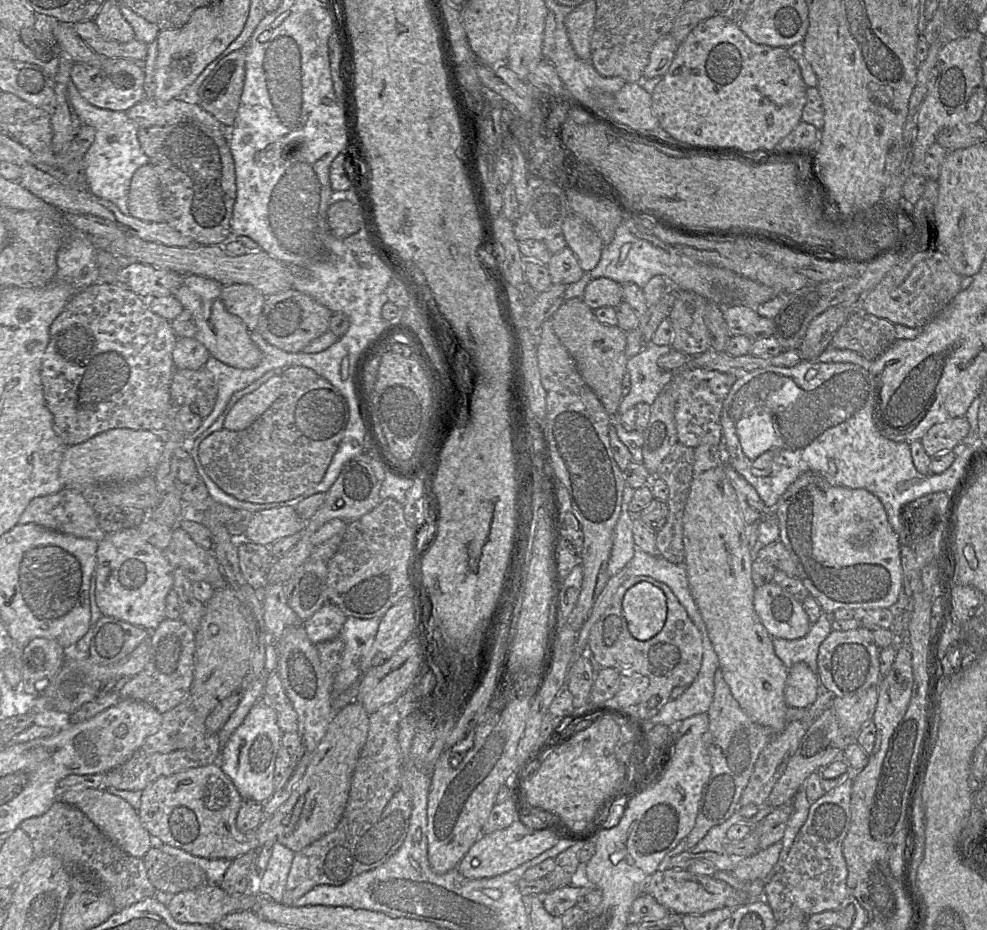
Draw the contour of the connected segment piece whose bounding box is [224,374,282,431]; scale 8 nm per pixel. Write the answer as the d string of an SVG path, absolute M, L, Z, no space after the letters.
M276 374L255 391L243 396L227 415L224 428L241 431L251 426L278 398L281 374Z

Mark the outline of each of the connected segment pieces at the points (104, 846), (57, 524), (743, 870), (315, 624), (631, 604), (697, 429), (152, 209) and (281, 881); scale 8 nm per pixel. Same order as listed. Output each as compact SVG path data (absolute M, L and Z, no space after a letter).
M57 800L45 814L25 820L20 828L32 840L34 858L56 856L62 861L72 893L91 892L107 896L118 912L145 898L154 897L157 891L149 880L142 858L121 850L84 813L63 801Z
M64 487L57 493L33 499L20 516L18 523L34 523L50 530L91 539L98 543L106 536L98 524L97 513L86 501L80 490L69 487Z
M780 841L744 858L732 871L733 875L741 881L766 880L778 862L781 849Z
M325 602L303 626L311 642L319 643L339 637L347 616L335 604Z
M643 581L627 591L622 610L631 635L648 641L664 628L668 616L667 598L659 587Z
M693 366L674 372L671 382L672 388L677 391L674 416L678 443L692 448L704 444L722 446L721 411L736 380L733 374Z
M149 163L134 173L128 195L129 214L149 222L166 222L159 176Z
M274 842L267 867L259 881L259 894L269 896L272 901L281 903L292 866L295 852Z

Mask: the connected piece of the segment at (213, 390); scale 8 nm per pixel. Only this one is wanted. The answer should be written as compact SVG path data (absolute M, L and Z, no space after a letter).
M205 367L175 370L171 384L173 405L188 406L204 419L213 411L217 394L217 384Z

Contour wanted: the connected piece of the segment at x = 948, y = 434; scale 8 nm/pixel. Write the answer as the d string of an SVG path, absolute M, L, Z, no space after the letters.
M965 416L948 419L930 427L920 440L927 454L932 457L938 453L953 450L967 436L971 427Z

